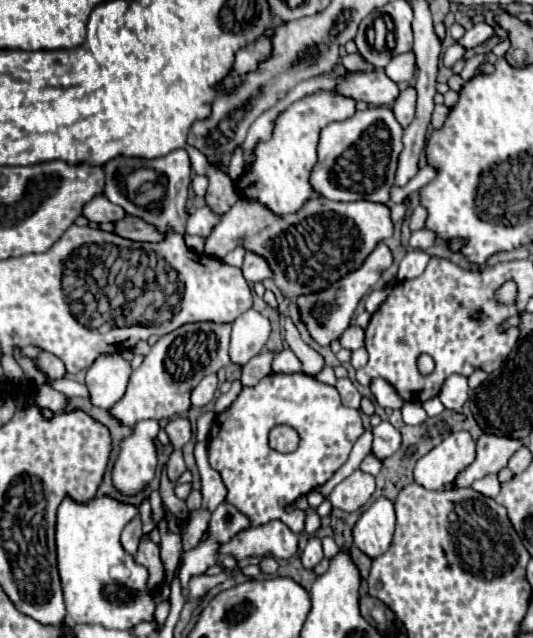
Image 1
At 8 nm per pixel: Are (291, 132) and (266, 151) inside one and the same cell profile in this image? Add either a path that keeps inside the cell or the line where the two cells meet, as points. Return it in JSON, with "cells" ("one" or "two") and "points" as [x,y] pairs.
{"cells":"one","points":[[282,146]]}

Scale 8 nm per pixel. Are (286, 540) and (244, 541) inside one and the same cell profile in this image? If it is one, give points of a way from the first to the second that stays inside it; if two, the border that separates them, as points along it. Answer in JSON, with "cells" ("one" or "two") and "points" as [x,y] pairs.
{"cells":"one","points":[[289,552],[279,550]]}

